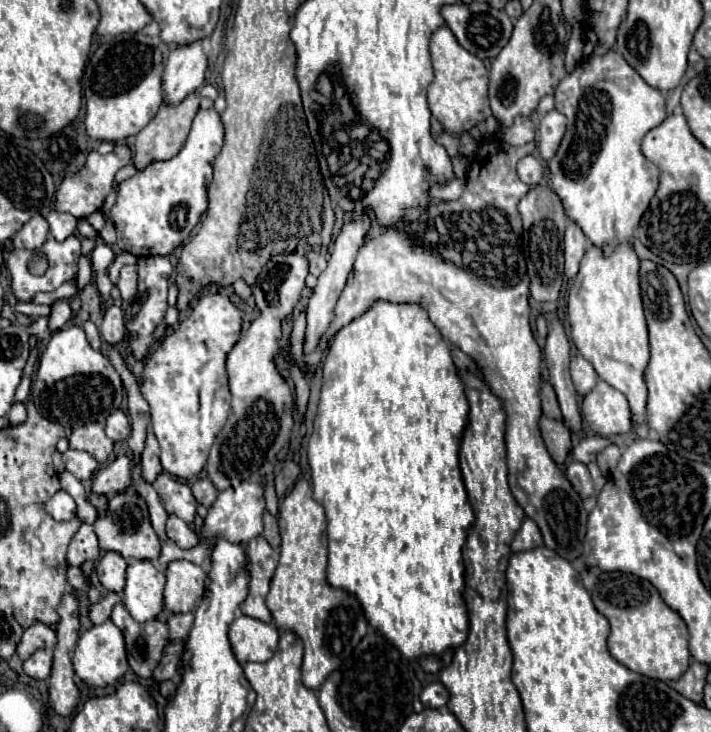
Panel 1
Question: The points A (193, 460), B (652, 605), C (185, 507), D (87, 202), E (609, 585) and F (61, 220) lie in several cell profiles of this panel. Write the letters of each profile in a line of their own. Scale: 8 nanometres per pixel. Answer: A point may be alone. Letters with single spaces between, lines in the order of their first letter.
A
B E
C
D
F

